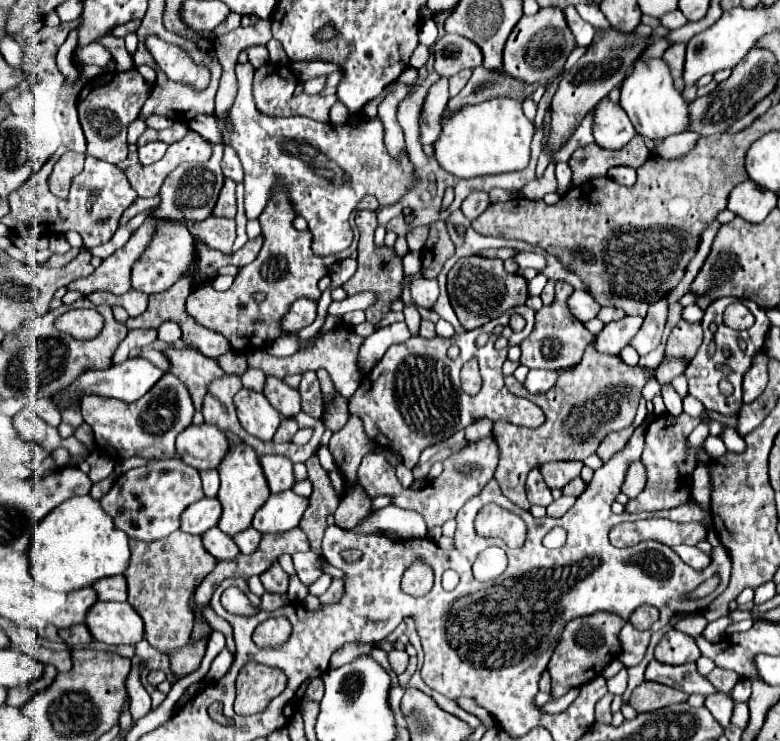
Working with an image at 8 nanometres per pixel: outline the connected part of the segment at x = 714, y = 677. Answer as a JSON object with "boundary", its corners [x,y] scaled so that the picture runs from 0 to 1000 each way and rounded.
{"boundary":[[[917,900],[906,916],[912,916],[912,924],[917,924],[919,933],[927,933],[927,935],[937,935],[940,924],[947,919],[947,911],[940,908],[940,906],[932,906],[932,903],[922,903]]]}

